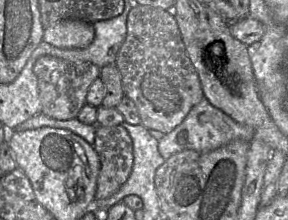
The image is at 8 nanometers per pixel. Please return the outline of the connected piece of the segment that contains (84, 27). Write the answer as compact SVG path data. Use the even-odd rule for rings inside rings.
M65 19L45 28L42 40L62 49L80 49L87 47L93 39L93 23Z

